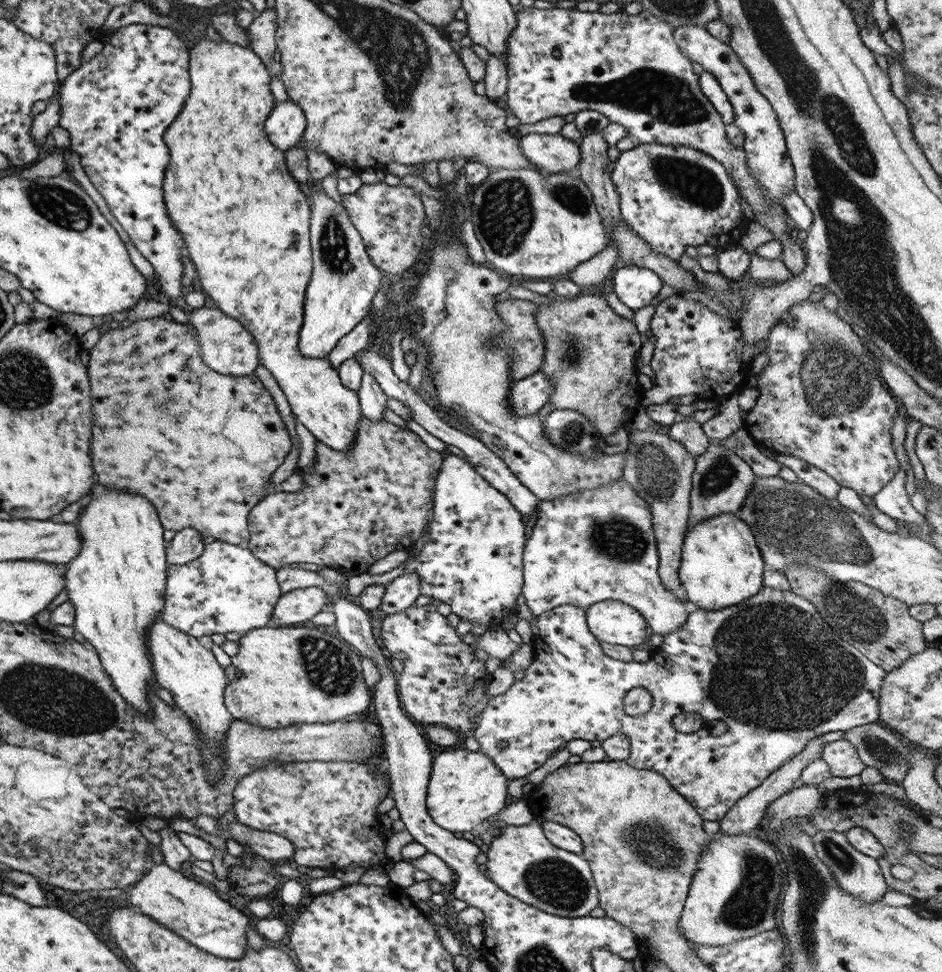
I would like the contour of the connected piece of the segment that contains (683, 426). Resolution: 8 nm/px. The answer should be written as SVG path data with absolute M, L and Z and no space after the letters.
M683 419L667 426L669 436L683 445L691 456L702 455L706 451L708 436L703 432L702 424L690 419Z

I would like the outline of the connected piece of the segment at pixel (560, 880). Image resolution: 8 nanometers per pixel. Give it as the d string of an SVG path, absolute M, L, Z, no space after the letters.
M534 817L529 824L523 826L507 825L494 832L489 847L483 848L487 857L483 864L486 877L509 896L543 912L567 918L587 916L593 908L598 906L597 891L587 861L579 855L560 850L551 844L543 834L541 822L543 820Z

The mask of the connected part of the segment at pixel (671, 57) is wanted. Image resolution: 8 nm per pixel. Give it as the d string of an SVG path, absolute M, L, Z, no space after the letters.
M518 7L515 9L515 26L506 38L507 98L506 111L515 115L520 124L535 124L550 116L562 116L593 110L606 116L607 121L619 124L637 143L661 145L686 145L707 153L727 170L751 208L751 222L764 226L783 251L780 260L792 276L798 275L805 266L805 255L791 236L794 232L792 222L785 220L777 207L765 197L764 188L747 172L743 147L731 146L725 139L723 123L719 114L700 92L698 76L692 69L692 62L682 53L672 37L672 26L651 13L642 10L637 15L627 15L624 11L603 14L598 11L582 12L577 9L537 9Z

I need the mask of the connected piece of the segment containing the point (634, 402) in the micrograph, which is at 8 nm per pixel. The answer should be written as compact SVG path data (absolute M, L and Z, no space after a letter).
M581 294L574 298L554 297L554 303L552 305L536 304L535 320L538 329L542 332L544 338L544 357L538 371L541 372L545 378L549 379L554 386L554 392L550 394L546 403L552 404L557 410L572 410L583 415L587 420L592 422L594 434L597 438L606 438L607 435L614 433L619 425L629 423L633 414L642 407L640 403L642 390L637 382L639 373L637 372L635 365L635 359L638 356L638 351L642 344L639 341L640 334L637 332L637 329L635 329L633 321L629 321L613 312L603 297Z

